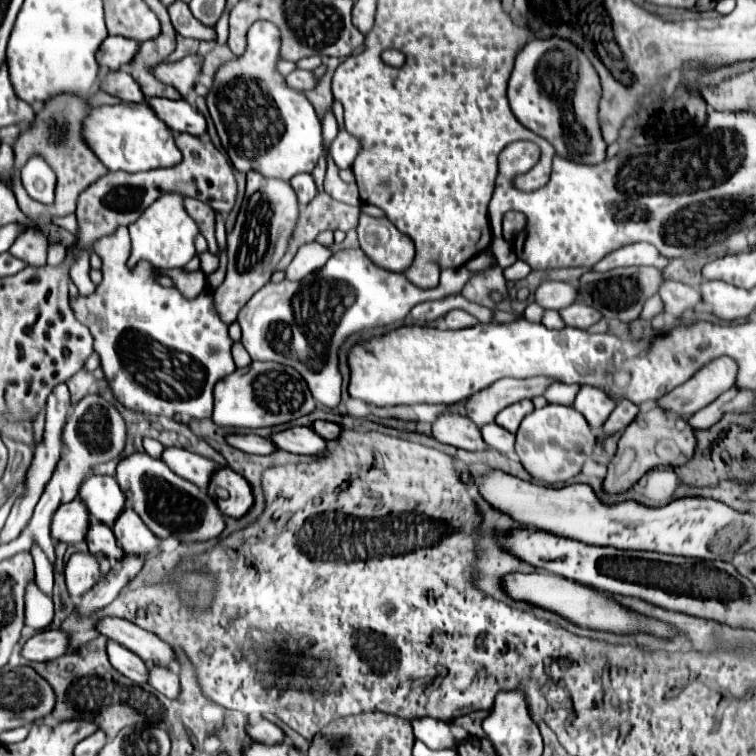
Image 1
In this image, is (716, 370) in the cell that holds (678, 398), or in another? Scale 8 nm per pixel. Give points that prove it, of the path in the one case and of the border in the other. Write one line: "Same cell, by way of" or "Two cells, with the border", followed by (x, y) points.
Same cell, by way of (702, 390)

